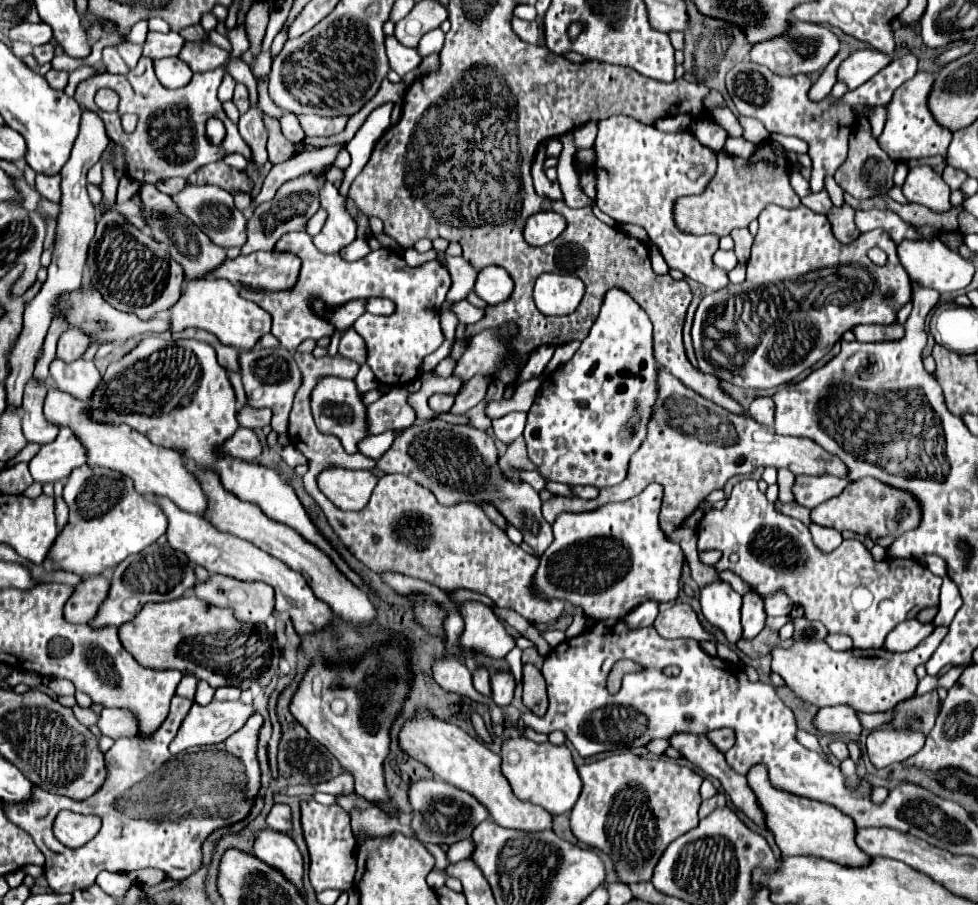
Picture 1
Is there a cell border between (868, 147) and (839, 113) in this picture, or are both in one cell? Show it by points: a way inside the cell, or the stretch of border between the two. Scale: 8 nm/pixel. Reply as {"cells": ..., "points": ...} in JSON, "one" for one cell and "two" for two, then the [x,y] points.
{"cells":"two","points":[[834,177],[836,170],[846,161],[849,152],[849,139],[852,132],[856,129],[858,117]]}

